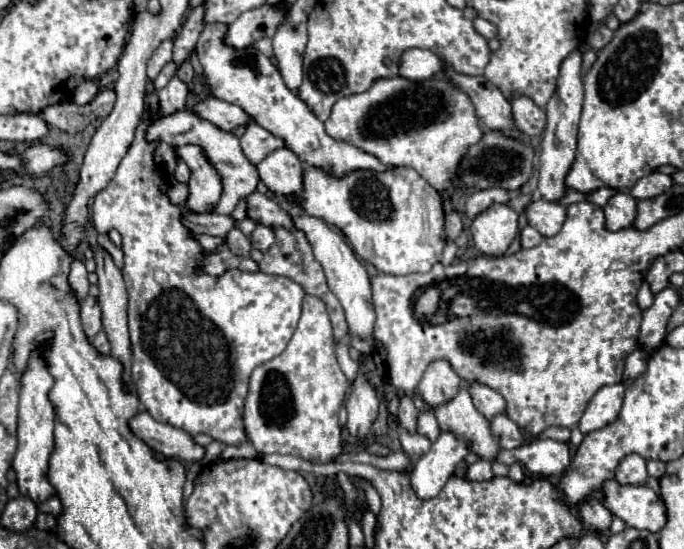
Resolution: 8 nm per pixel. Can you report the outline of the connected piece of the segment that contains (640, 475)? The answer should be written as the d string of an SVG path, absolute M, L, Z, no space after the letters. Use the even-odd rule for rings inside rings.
M626 455L616 467L616 481L622 485L642 485L646 483L646 461L642 455Z

